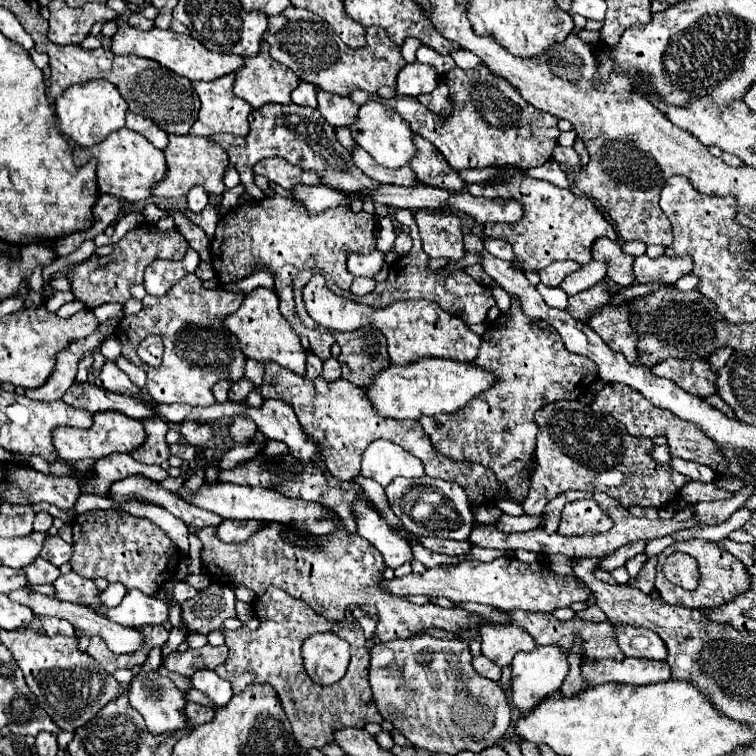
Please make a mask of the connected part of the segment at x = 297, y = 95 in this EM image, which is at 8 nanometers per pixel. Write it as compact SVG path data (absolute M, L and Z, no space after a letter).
M300 83L294 91L292 91L292 101L296 105L308 105L308 107L316 107L316 87L312 83Z

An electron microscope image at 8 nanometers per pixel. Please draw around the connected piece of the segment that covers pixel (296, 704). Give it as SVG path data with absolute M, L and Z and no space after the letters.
M274 587L268 589L264 595L256 597L254 601L254 617L260 621L256 631L238 629L238 631L224 631L228 657L222 665L214 671L232 683L234 693L240 693L246 685L252 683L268 683L280 695L280 703L286 711L286 717L292 725L296 743L302 749L322 749L324 745L334 743L334 733L348 727L364 727L366 723L382 723L384 717L376 709L372 699L370 683L368 683L368 669L370 669L370 653L364 649L366 639L362 631L338 631L350 643L350 665L346 675L334 685L316 685L302 661L302 643L306 637L318 631L330 631L330 623L316 617L304 601L290 597L284 591L276 591Z

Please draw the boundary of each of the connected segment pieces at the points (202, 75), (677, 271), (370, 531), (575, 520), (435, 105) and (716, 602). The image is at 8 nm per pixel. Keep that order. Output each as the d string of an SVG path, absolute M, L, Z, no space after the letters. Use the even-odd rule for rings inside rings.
M128 23L120 25L118 33L112 37L110 51L114 55L136 55L136 57L158 61L166 69L174 71L176 75L184 75L190 81L212 81L212 79L218 79L222 75L238 71L242 65L242 57L208 51L204 45L200 45L200 41L196 41L190 35L180 35L174 31L162 31L162 29L142 31L142 29L130 27Z
M640 255L634 259L634 277L638 283L672 285L676 279L690 273L690 269L692 261L688 261L688 257L648 259L646 255Z
M356 497L356 501L352 501L352 513L358 525L356 533L368 539L382 553L388 567L396 569L404 561L414 559L410 545L390 529L390 525L372 509L372 505L364 497Z
M577 500L568 503L561 513L558 535L584 537L590 533L604 533L612 527L612 519L600 509L594 500ZM580 527L580 529L574 529ZM586 527L586 529L582 529Z
M442 81L442 85L438 85L432 93L428 93L428 95L420 95L418 101L420 101L422 105L426 105L430 111L438 113L438 115L448 115L448 113L450 113L448 87L444 85L444 81Z
M688 539L688 541L676 541L674 545L666 547L660 555L658 555L658 567L656 567L656 591L660 593L660 599L664 599L670 605L684 605L684 607L720 607L726 605L728 601L732 601L734 597L738 597L740 593L748 591L752 585L750 573L746 571L746 567L730 555L728 551L724 551L718 543L714 541L706 541L706 539ZM672 551L684 551L690 553L696 561L698 561L698 573L700 573L700 585L696 591L684 591L682 587L674 587L672 583L666 581L666 577L662 575L662 563L666 559L666 555L670 555Z

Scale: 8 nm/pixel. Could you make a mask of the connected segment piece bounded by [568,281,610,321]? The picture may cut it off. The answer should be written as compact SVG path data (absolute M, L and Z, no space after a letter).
M602 281L602 283L594 285L594 287L586 289L586 291L580 291L580 293L576 293L576 295L572 295L572 297L568 299L568 303L570 303L570 305L568 305L568 311L570 311L570 315L572 315L574 319L586 321L588 315L590 315L590 311L592 311L594 307L598 307L598 305L604 305L604 301L608 301L608 297L610 297L610 289L608 289L606 283Z

